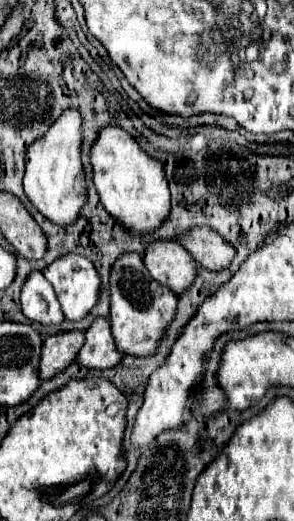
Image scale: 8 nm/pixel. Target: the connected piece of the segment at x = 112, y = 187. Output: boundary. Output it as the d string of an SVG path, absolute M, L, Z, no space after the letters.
M105 127L91 149L93 181L105 209L127 227L129 233L151 233L171 211L169 183L163 165L147 155L121 127Z

